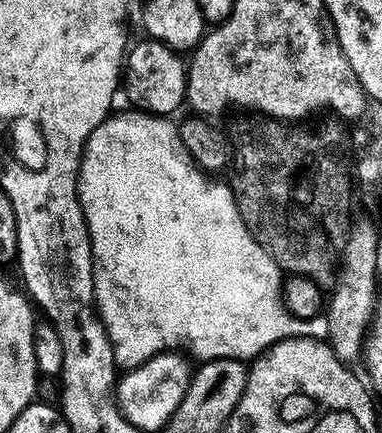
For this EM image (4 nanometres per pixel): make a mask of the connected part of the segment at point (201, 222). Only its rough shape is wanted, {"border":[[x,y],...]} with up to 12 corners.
{"border":[[114,112],[77,171],[128,371],[248,362],[307,321],[168,116]]}

